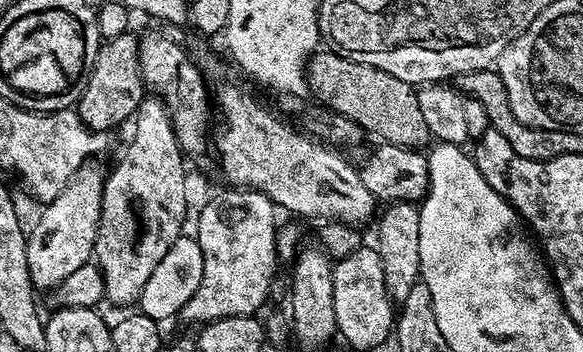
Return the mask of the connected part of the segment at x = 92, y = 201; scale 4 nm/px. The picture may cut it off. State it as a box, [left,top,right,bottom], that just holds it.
[28,162,106,291]

